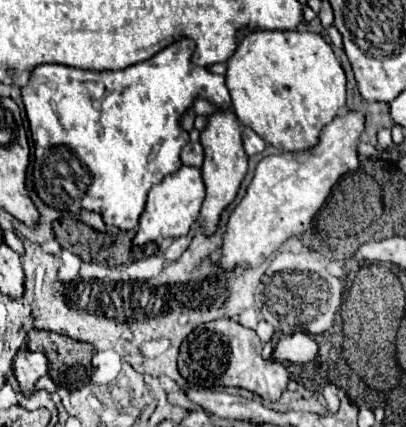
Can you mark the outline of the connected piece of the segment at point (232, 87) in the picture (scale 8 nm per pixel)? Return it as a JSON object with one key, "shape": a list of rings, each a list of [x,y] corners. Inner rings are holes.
{"shape":[[[256,30],[242,38],[238,50],[228,60],[226,86],[232,98],[232,110],[238,112],[240,124],[254,128],[268,144],[282,152],[300,152],[314,148],[322,128],[338,114],[338,108],[346,104],[346,74],[332,50],[332,46],[314,32],[270,32]]]}

